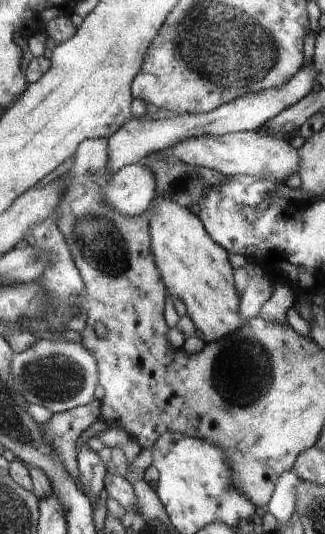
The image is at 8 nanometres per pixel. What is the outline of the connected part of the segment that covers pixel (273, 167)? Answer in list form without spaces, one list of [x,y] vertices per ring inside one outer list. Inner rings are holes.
[[[259,131],[237,132],[218,136],[193,136],[173,144],[171,154],[181,162],[193,167],[200,166],[235,176],[271,176],[275,182],[286,182],[290,174],[300,167],[300,154],[284,138],[261,135]]]

